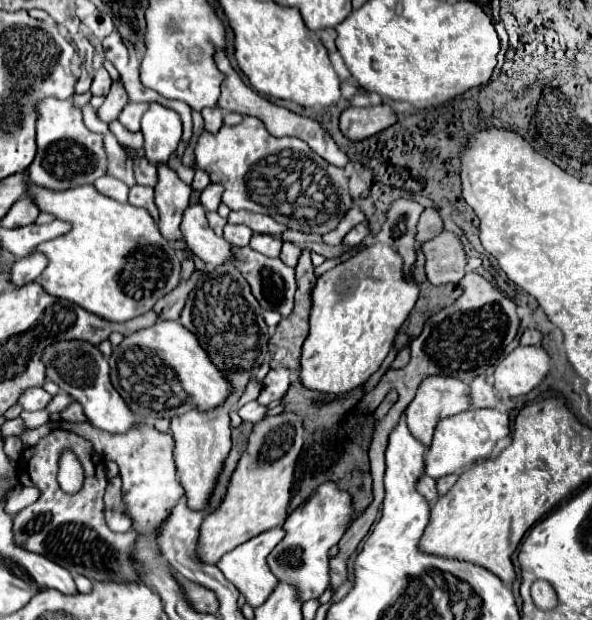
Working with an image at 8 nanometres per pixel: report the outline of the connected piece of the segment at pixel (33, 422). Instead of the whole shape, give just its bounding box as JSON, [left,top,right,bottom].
[20,411,50,429]

